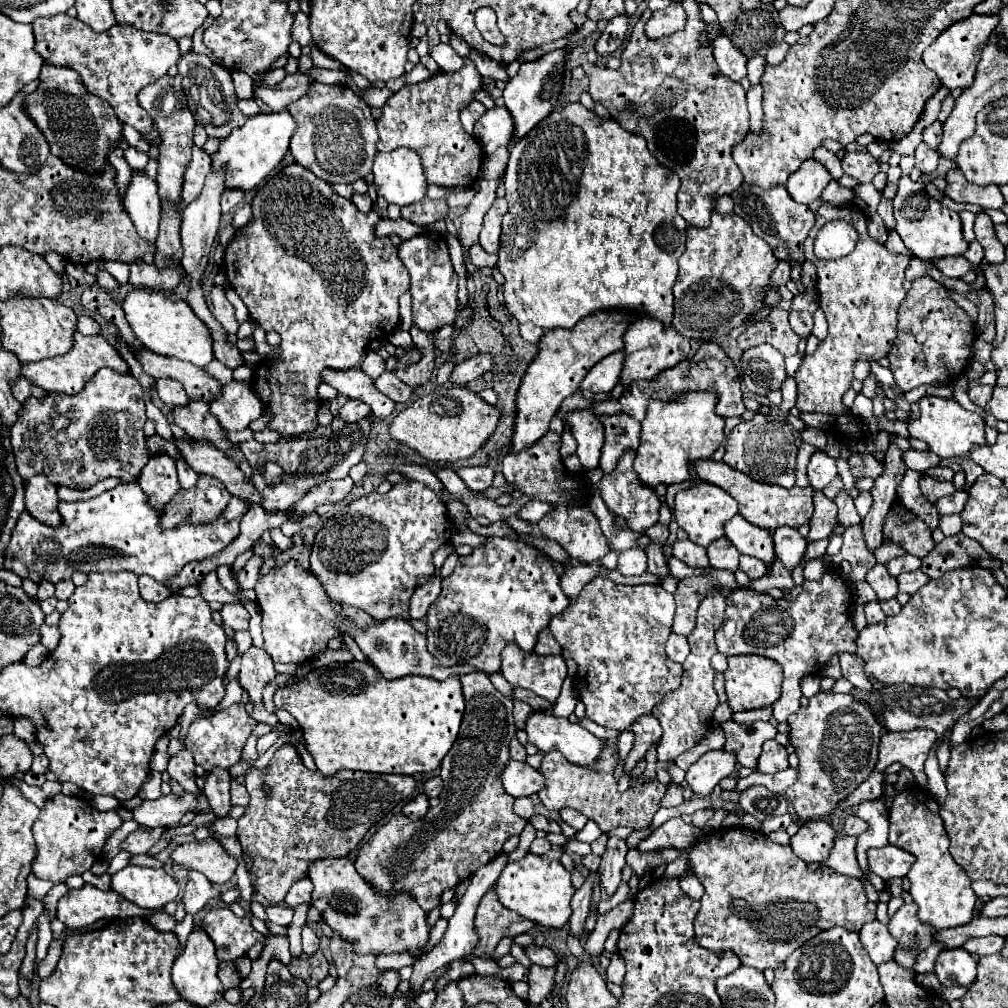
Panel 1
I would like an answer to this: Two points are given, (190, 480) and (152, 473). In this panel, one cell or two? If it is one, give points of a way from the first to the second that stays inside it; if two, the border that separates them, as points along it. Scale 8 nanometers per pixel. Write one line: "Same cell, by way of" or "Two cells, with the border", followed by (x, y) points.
Two cells, with the border (175, 459), (177, 474), (182, 489)

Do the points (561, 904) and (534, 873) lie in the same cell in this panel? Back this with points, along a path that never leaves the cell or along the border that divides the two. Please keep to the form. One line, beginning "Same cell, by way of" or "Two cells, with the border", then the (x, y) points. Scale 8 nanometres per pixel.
Same cell, by way of (550, 890)

